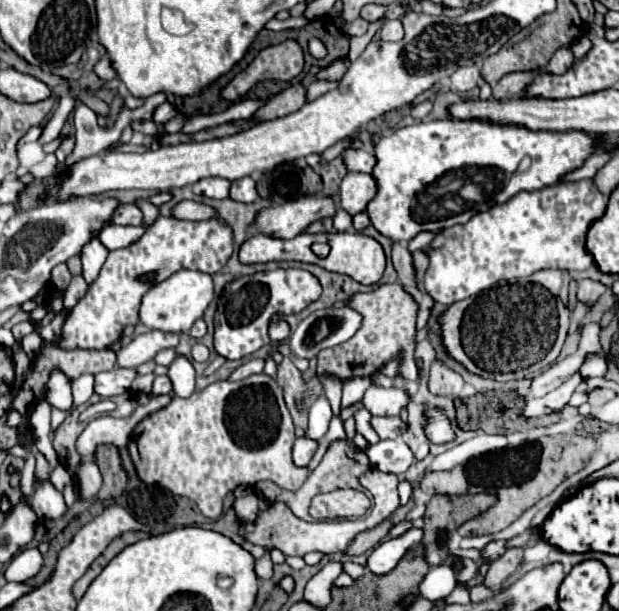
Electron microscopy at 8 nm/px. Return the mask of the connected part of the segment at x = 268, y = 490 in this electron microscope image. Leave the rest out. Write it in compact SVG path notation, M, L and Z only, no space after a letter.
M345 438L345 440L337 440L337 442L333 442L333 444L329 446L329 450L325 452L321 464L309 474L309 478L305 480L305 484L303 484L299 490L287 492L287 490L281 490L279 486L275 486L275 484L271 484L271 482L257 482L257 484L255 484L255 492L257 492L257 494L261 492L269 502L283 502L283 504L287 504L287 506L291 508L291 512L293 512L297 518L311 522L313 518L309 516L307 510L309 510L311 498L313 498L315 494L323 492L325 488L329 488L329 490L337 490L337 488L359 488L359 490L363 490L363 486L359 484L359 476L361 476L363 472L367 472L369 468L371 468L371 462L369 462L369 458L367 458L367 452L365 452L363 448L351 444L351 442Z

